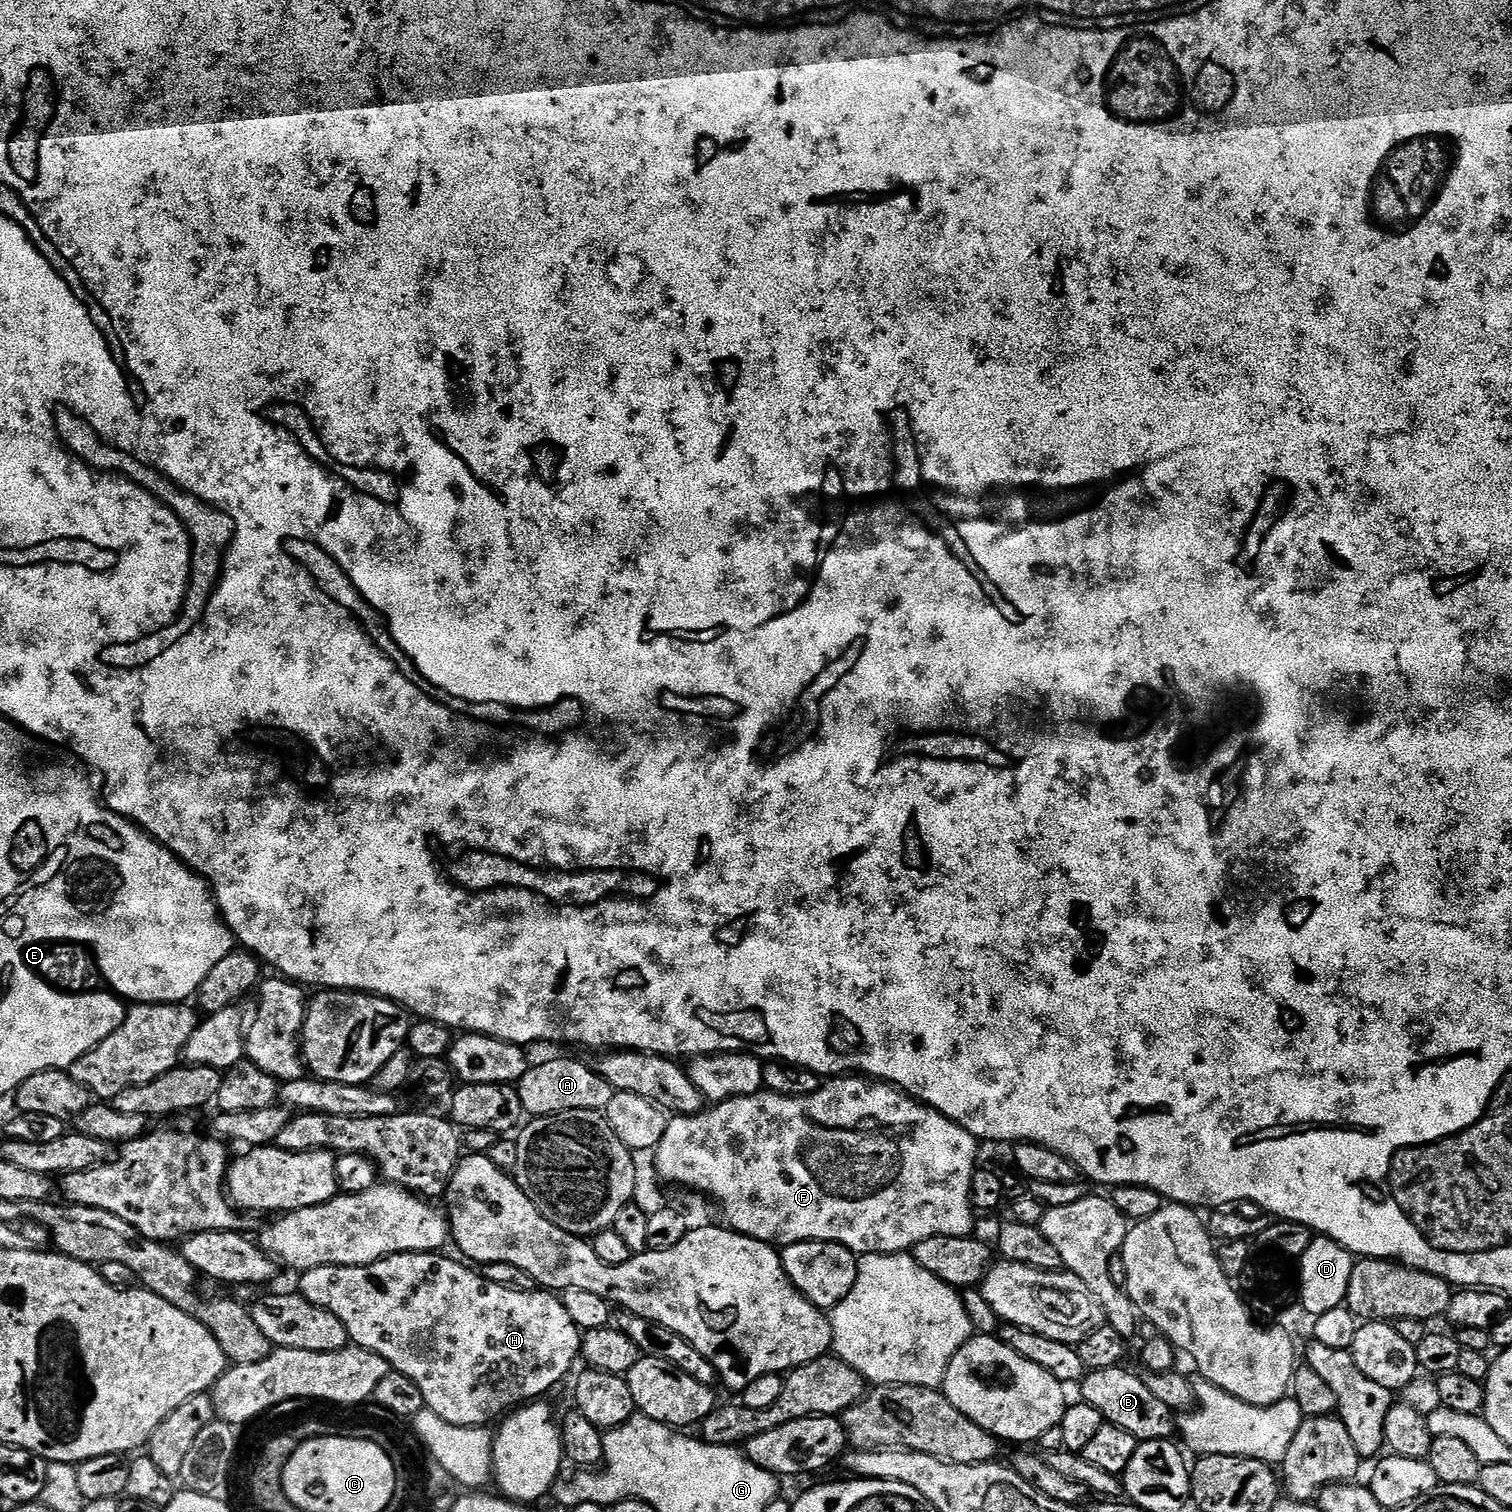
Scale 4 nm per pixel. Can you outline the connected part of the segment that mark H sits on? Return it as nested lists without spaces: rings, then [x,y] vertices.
[[[399,1252],[396,1256],[386,1256],[383,1260],[362,1266],[338,1266],[337,1264],[318,1266],[299,1277],[298,1292],[314,1306],[322,1306],[322,1310],[330,1310],[330,1314],[334,1314],[334,1318],[338,1318],[338,1322],[342,1322],[342,1326],[346,1326],[349,1341],[355,1347],[365,1348],[386,1358],[391,1371],[406,1374],[406,1378],[414,1378],[414,1382],[418,1382],[418,1390],[422,1390],[424,1407],[427,1411],[438,1414],[438,1418],[442,1418],[454,1426],[466,1426],[467,1428],[488,1426],[491,1425],[490,1422],[495,1416],[503,1417],[505,1413],[517,1406],[539,1401],[548,1396],[547,1392],[571,1370],[572,1363],[578,1360],[582,1329],[576,1325],[574,1318],[570,1318],[563,1299],[555,1291],[507,1288],[505,1284],[490,1282],[487,1275],[480,1273],[479,1276],[476,1273],[479,1271],[475,1267],[469,1266],[459,1259],[451,1260],[450,1257],[444,1255],[440,1252]]]

